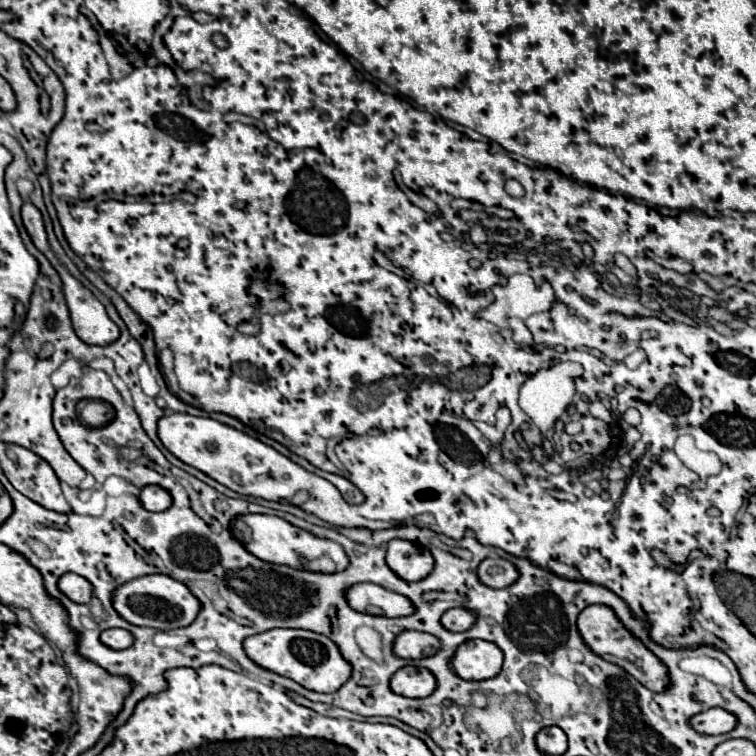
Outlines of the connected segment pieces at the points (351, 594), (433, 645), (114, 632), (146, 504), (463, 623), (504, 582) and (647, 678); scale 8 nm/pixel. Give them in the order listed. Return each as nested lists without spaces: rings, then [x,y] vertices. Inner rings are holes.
[[[355,584],[345,590],[347,604],[353,610],[371,616],[409,616],[413,614],[413,604],[395,592],[389,592],[377,584]]]
[[[401,632],[393,642],[393,654],[399,658],[427,658],[439,650],[439,640],[425,632]]]
[[[121,628],[103,630],[99,640],[101,640],[101,644],[109,646],[111,650],[123,650],[123,648],[129,648],[133,644],[133,636],[127,630],[121,630]]]
[[[145,486],[139,492],[139,502],[149,512],[163,512],[171,506],[171,494],[159,486]]]
[[[451,608],[441,616],[441,626],[449,632],[465,632],[475,622],[475,614],[465,608]]]
[[[485,558],[477,568],[477,578],[489,588],[507,588],[519,578],[519,572],[503,558]]]
[[[587,606],[579,618],[577,618],[577,626],[579,626],[579,634],[583,638],[583,642],[587,642],[587,646],[601,656],[603,660],[617,664],[619,668],[627,670],[633,678],[637,678],[645,688],[653,690],[653,692],[663,692],[669,684],[669,676],[667,676],[667,668],[637,640],[629,634],[629,630],[625,630],[617,616],[613,614],[611,608],[607,606]]]

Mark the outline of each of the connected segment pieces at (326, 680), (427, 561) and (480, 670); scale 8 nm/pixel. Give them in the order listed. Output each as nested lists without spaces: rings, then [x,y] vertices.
[[[275,628],[263,634],[255,634],[243,640],[245,654],[261,668],[271,670],[279,676],[291,678],[307,690],[313,692],[335,692],[339,690],[351,676],[349,662],[343,660],[339,648],[323,634],[315,634],[309,630],[293,630],[293,628]]]
[[[391,540],[387,544],[387,566],[407,582],[423,580],[433,570],[433,556],[407,540]]]
[[[467,640],[463,642],[453,658],[451,668],[463,680],[487,680],[501,672],[503,652],[485,640]]]

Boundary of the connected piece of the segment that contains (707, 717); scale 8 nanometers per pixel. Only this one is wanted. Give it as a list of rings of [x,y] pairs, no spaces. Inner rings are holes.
[[[711,708],[691,718],[691,726],[695,726],[699,734],[711,734],[711,736],[727,734],[735,728],[735,724],[737,724],[737,718],[731,712],[725,712],[721,708]]]

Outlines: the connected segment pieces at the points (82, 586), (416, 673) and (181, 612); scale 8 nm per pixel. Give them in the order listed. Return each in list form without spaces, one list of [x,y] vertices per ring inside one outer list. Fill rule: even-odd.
[[[63,574],[63,576],[59,578],[59,590],[61,590],[69,600],[73,600],[73,602],[77,602],[77,604],[89,604],[93,586],[91,586],[85,578],[81,578],[81,576],[77,576],[77,574]]]
[[[405,666],[391,676],[391,690],[407,698],[425,698],[435,690],[435,678],[425,668]]]
[[[165,574],[141,576],[117,586],[111,596],[111,602],[123,620],[135,626],[149,626],[157,630],[175,630],[189,626],[201,610],[199,600],[189,592],[189,588]]]

